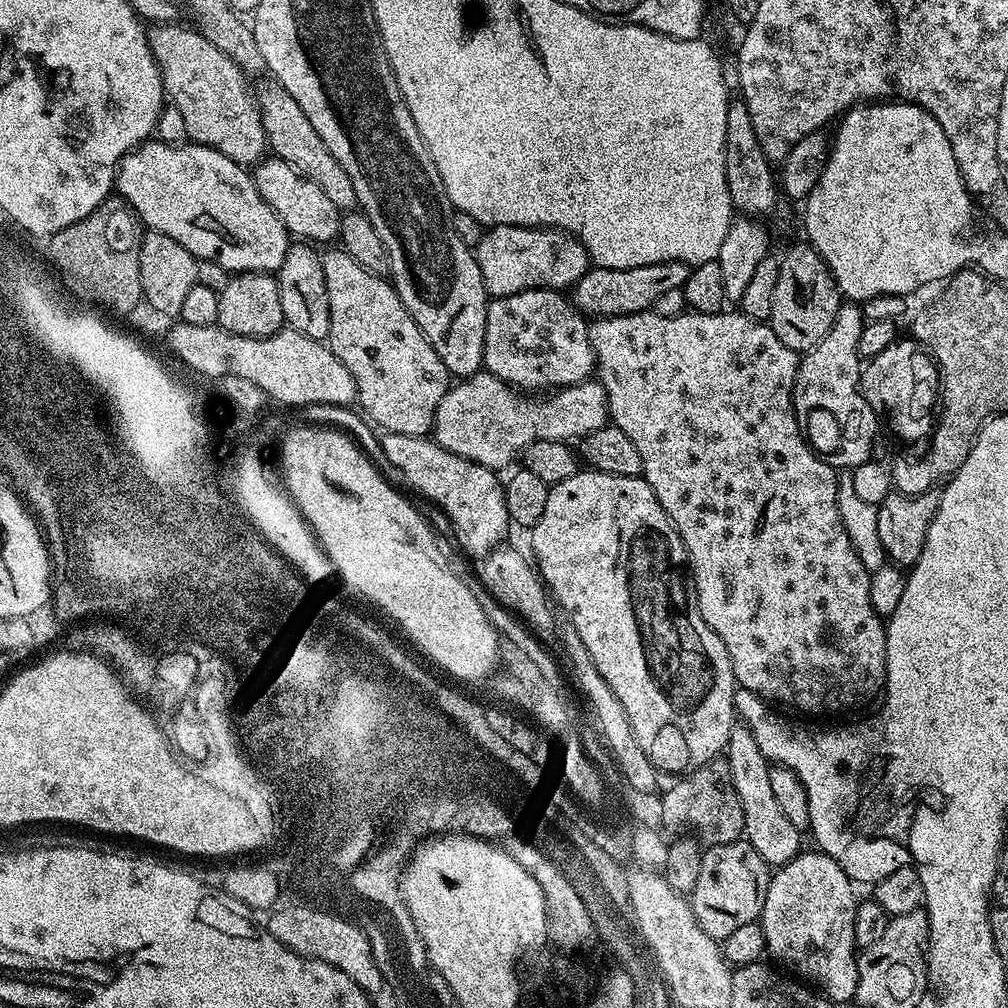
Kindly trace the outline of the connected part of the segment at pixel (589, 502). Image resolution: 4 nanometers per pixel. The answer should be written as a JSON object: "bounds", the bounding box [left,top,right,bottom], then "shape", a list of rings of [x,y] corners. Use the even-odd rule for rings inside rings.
{"bounds":[530,470,738,774],"shape":[[[577,470],[570,478],[549,487],[542,518],[538,518],[538,522],[530,529],[533,552],[531,555],[538,565],[540,578],[544,581],[551,599],[564,607],[564,612],[568,615],[567,623],[574,630],[578,630],[578,638],[582,638],[582,646],[586,646],[598,674],[608,683],[608,689],[618,698],[618,702],[622,702],[626,718],[630,718],[630,726],[634,726],[634,734],[638,738],[638,743],[642,745],[642,750],[646,750],[647,758],[661,773],[687,774],[693,768],[701,768],[706,762],[717,759],[725,751],[728,739],[733,735],[732,703],[738,685],[730,662],[730,654],[722,638],[718,638],[718,634],[714,634],[714,630],[706,626],[695,603],[690,602],[690,588],[686,583],[688,551],[684,549],[682,538],[672,527],[666,510],[662,510],[654,490],[650,490],[650,486],[640,476],[615,476],[609,472],[587,471]]]}

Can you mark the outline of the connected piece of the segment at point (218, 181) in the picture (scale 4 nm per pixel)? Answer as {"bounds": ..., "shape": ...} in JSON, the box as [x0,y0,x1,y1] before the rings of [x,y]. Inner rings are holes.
{"bounds":[115,138,290,274],"shape":[[[152,138],[127,152],[116,170],[115,191],[119,199],[132,209],[145,229],[174,238],[197,260],[218,262],[229,274],[242,272],[279,273],[290,247],[290,233],[258,194],[256,181],[247,167],[235,164],[226,154],[205,144],[185,142],[175,146]]]}

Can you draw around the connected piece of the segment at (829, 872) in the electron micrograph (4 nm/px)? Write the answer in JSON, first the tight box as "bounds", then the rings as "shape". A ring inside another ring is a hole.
{"bounds":[760,850,859,1004],"shape":[[[807,850],[801,851],[791,861],[780,866],[769,879],[767,888],[766,902],[763,904],[763,910],[761,912],[760,923],[762,925],[763,934],[765,936],[767,953],[771,954],[782,963],[790,966],[796,970],[802,977],[801,979],[807,980],[808,978],[823,995],[827,996],[833,1003],[839,1004],[839,1002],[853,1001],[856,996],[857,984],[859,982],[858,972],[858,949],[856,947],[856,939],[854,938],[854,914],[856,913],[856,906],[858,903],[858,896],[855,896],[854,890],[856,890],[853,881],[849,879],[847,874],[842,870],[840,866],[828,855],[819,850]]]}

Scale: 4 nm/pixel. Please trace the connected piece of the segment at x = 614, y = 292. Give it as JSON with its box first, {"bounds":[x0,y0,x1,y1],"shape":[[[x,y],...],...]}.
{"bounds":[570,260,690,318],"shape":[[[680,260],[658,262],[637,268],[589,267],[588,272],[577,284],[571,285],[570,299],[579,312],[588,318],[601,316],[625,316],[635,312],[647,312],[658,302],[666,290],[683,288],[690,268]]]}

